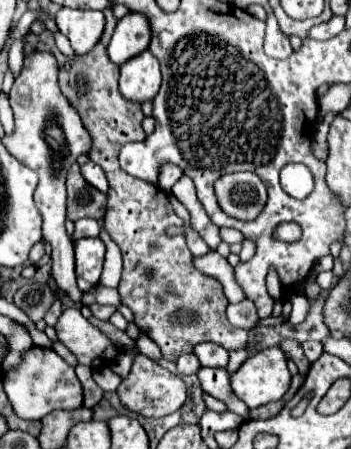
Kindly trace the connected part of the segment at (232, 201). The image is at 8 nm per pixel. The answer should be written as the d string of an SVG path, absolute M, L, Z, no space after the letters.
M230 173L222 175L214 189L218 189L218 205L220 209L242 221L254 221L264 205L266 205L266 185L260 181L256 173Z

